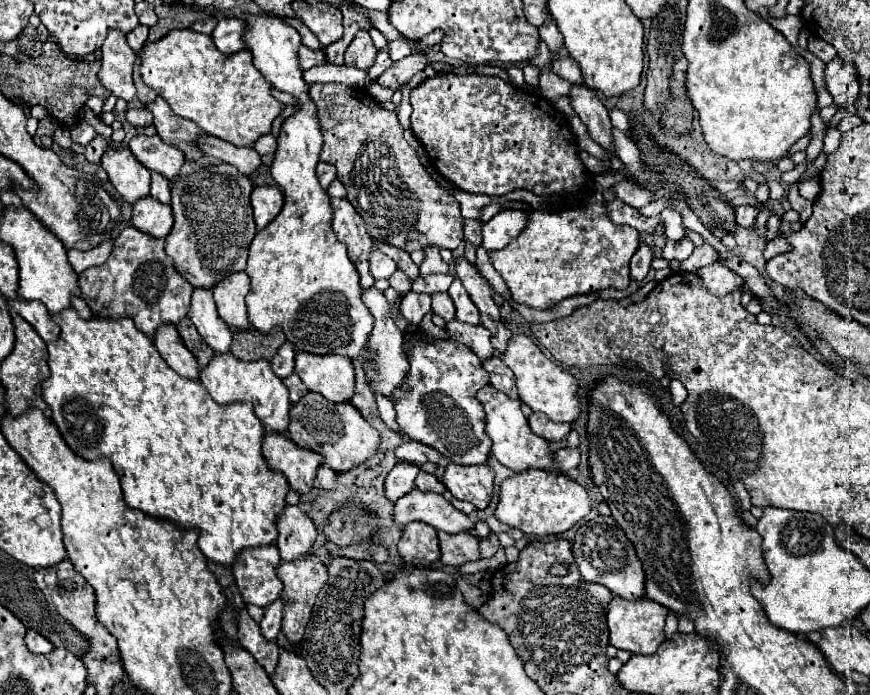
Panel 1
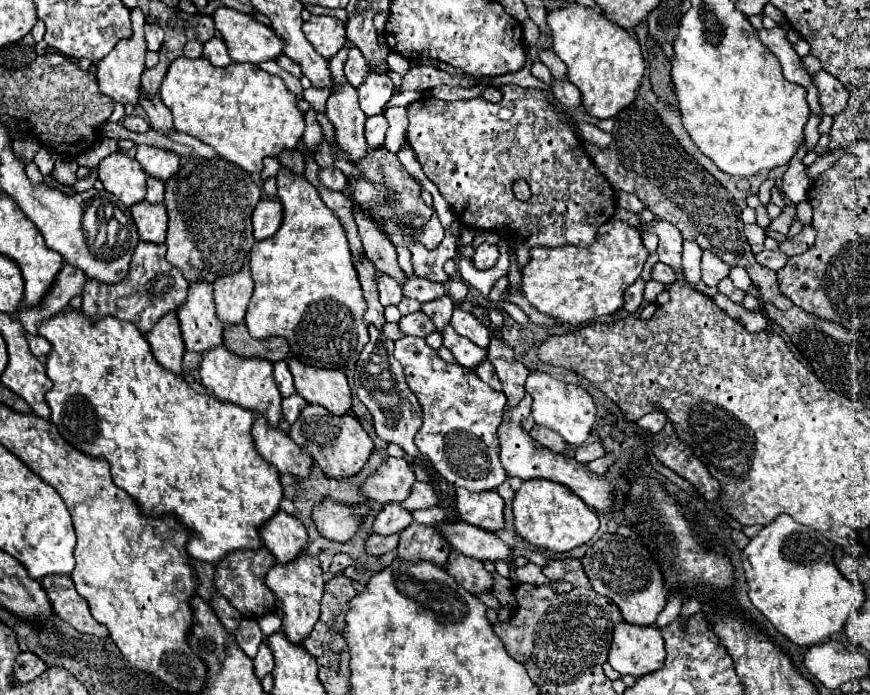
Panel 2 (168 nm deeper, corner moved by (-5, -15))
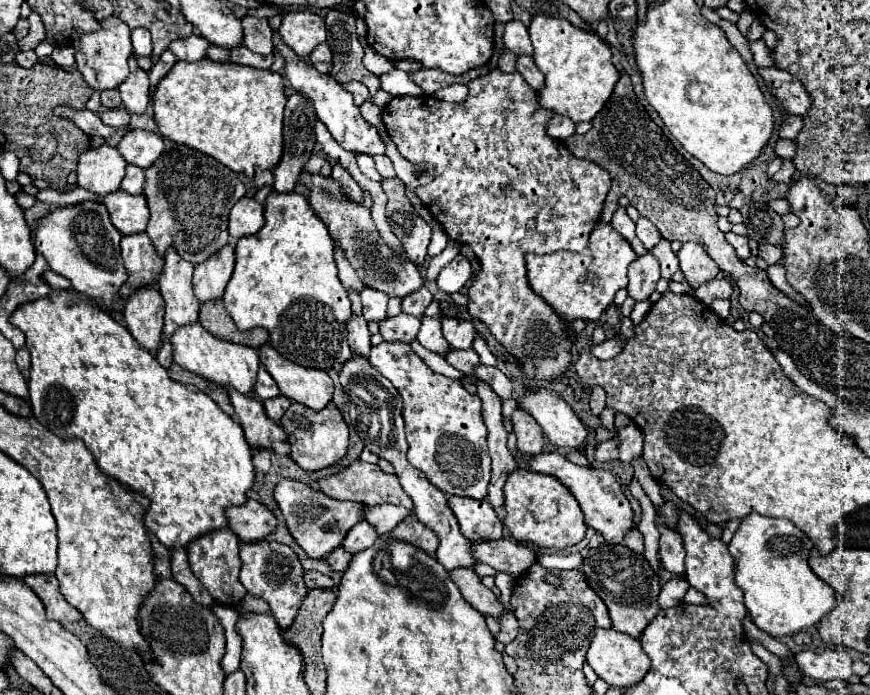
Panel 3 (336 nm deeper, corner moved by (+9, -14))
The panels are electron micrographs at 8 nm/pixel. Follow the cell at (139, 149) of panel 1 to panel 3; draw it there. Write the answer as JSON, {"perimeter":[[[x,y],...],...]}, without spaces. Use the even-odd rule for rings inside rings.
{"perimeter":[[[129,130],[117,144],[121,156],[139,168],[149,168],[163,152],[163,140],[149,130]]]}

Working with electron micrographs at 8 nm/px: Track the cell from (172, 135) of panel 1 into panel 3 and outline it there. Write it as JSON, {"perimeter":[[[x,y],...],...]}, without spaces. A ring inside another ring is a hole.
{"perimeter":[[[131,54],[129,58],[129,76],[125,78],[125,82],[121,82],[121,86],[117,86],[117,90],[121,92],[123,104],[129,112],[141,114],[147,110],[149,104],[149,78],[147,72],[143,72],[135,60],[135,54]]]}

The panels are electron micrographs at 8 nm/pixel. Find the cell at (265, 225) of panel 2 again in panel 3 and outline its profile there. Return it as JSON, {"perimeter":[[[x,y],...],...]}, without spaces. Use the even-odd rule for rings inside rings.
{"perimeter":[[[241,198],[229,212],[229,224],[227,230],[233,238],[243,238],[249,234],[259,232],[263,226],[263,204],[259,204],[255,198]]]}

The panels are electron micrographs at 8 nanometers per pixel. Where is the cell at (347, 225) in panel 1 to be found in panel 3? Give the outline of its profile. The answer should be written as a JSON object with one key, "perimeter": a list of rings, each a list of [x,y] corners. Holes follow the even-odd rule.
{"perimeter":[[[351,316],[349,320],[349,326],[347,326],[347,332],[349,332],[349,346],[353,350],[355,356],[363,356],[363,358],[369,358],[369,350],[371,350],[371,334],[367,330],[367,322],[363,316]]]}

